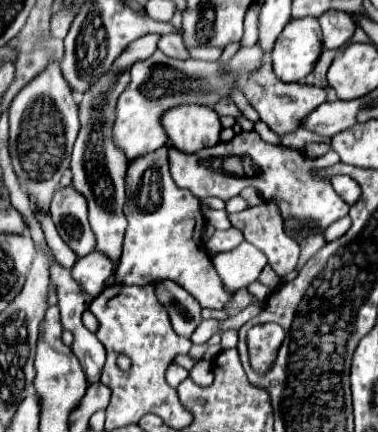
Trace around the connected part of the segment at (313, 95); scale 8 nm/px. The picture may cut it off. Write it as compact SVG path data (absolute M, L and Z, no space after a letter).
M263 64L259 70L255 70L255 74L251 74L251 78L247 80L247 86L243 86L243 94L251 102L251 106L257 110L259 118L275 134L283 134L283 132L295 130L299 126L301 118L305 118L319 104L325 102L325 90L323 88L319 88L319 86L307 86L307 84L299 84L299 82L285 84L285 82L281 82L273 74L271 64Z

